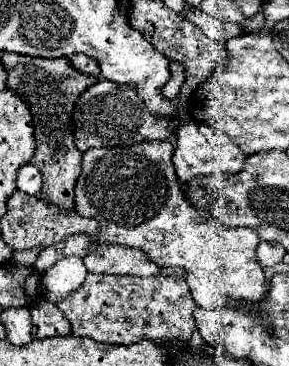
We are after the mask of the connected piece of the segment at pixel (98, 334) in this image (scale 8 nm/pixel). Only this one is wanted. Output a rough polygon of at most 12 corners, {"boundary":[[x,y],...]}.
{"boundary":[[87,273],[57,307],[75,337],[189,341],[187,281]]}

